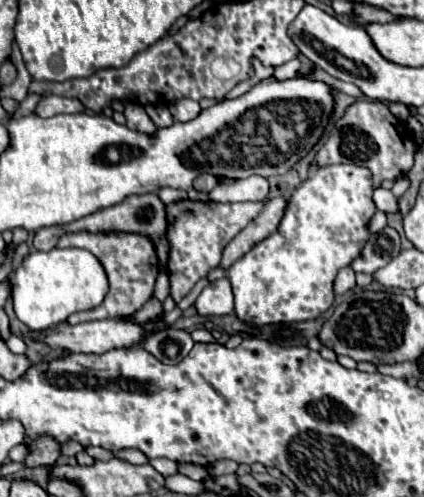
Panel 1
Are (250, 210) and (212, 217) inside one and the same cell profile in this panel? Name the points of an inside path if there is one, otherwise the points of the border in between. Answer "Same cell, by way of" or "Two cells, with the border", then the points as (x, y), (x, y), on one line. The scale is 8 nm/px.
Same cell, by way of (238, 214)

